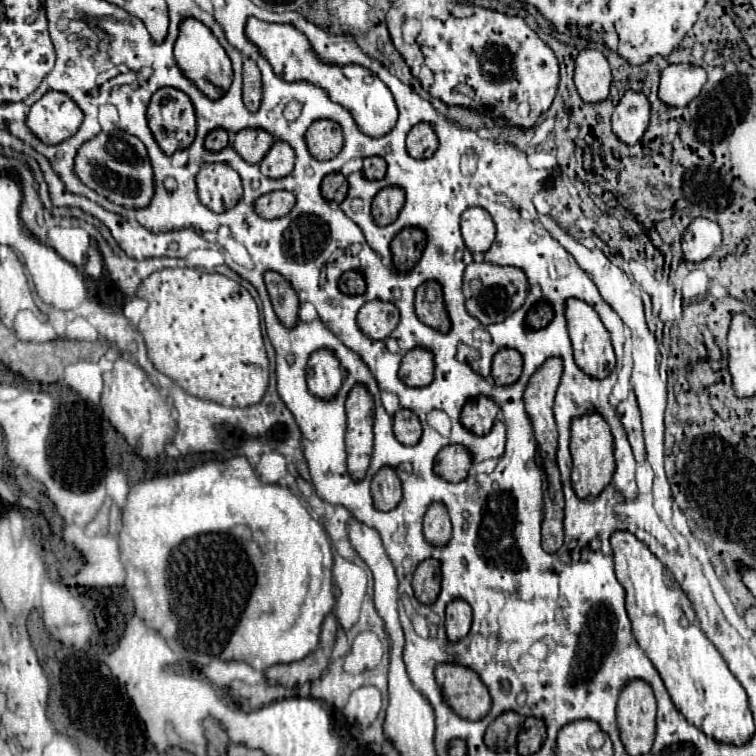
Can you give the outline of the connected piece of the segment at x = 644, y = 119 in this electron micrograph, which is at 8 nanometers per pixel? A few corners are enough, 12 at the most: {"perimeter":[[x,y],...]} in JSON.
{"perimeter":[[628,91],[614,109],[612,131],[636,145],[650,119],[650,103]]}

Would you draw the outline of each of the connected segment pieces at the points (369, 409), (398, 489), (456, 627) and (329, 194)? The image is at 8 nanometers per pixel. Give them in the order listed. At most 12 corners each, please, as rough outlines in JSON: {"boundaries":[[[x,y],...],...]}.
{"boundaries":[[[354,387],[346,401],[346,465],[364,479],[374,441],[374,399]],[[390,467],[372,479],[376,509],[392,511],[402,499],[402,483]],[[456,599],[446,607],[448,641],[464,639],[470,631],[472,609]],[[342,173],[326,175],[322,197],[342,203],[348,195],[348,181]]]}

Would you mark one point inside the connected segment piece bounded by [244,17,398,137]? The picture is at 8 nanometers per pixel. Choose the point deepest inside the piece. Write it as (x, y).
(369, 101)

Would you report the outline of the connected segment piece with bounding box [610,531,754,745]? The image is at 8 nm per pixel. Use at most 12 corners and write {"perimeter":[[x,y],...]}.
{"perimeter":[[632,533],[616,577],[640,649],[706,737],[744,745],[746,691]]}

